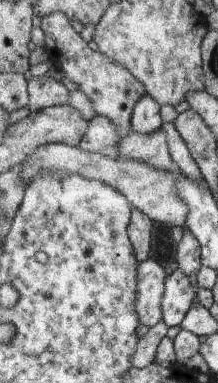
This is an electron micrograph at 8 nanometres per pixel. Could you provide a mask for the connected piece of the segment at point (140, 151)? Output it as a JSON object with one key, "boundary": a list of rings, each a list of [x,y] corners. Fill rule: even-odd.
{"boundary":[[[160,127],[151,134],[129,133],[119,142],[120,158],[141,160],[143,164],[163,168],[163,172],[170,170],[174,164],[167,148],[165,131]]]}

